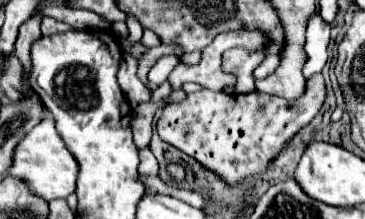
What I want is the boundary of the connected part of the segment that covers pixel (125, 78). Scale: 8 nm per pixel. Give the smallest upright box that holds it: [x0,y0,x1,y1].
[118,56,150,102]

